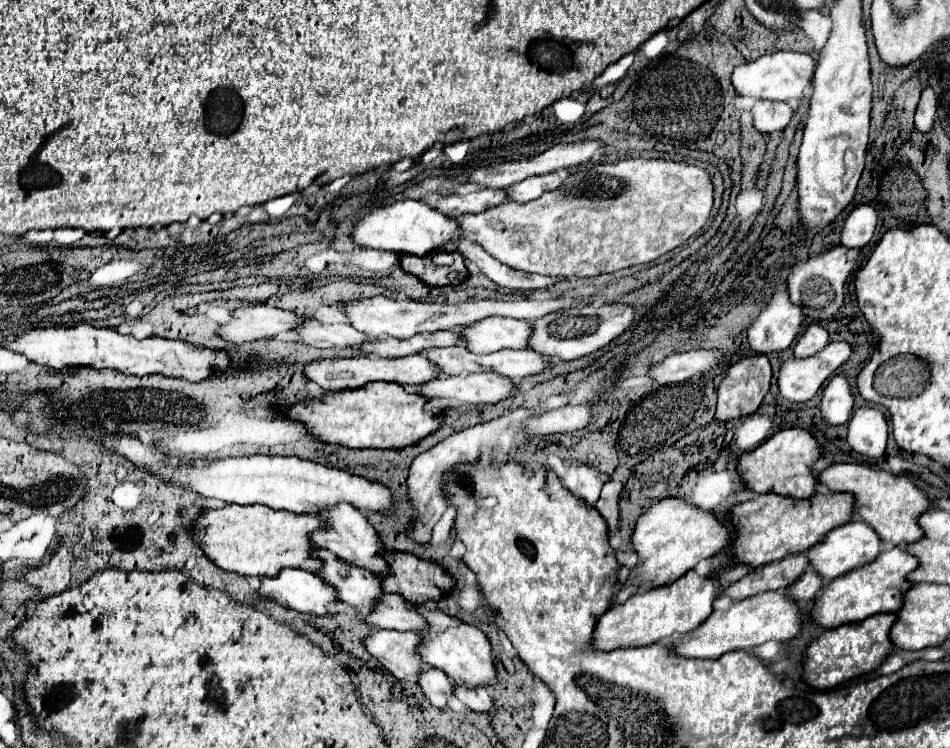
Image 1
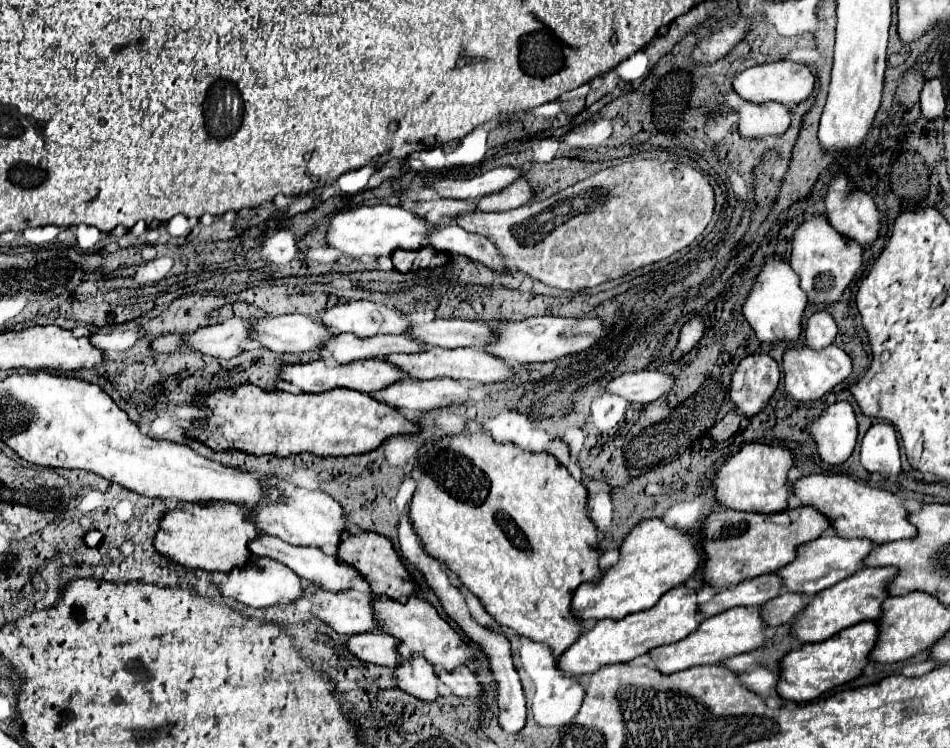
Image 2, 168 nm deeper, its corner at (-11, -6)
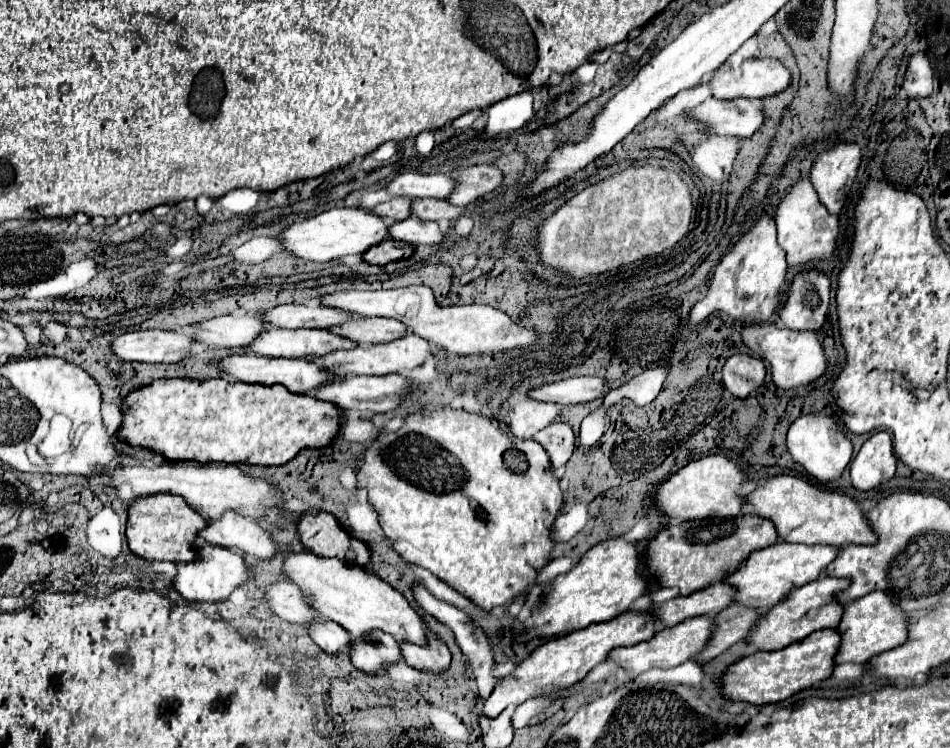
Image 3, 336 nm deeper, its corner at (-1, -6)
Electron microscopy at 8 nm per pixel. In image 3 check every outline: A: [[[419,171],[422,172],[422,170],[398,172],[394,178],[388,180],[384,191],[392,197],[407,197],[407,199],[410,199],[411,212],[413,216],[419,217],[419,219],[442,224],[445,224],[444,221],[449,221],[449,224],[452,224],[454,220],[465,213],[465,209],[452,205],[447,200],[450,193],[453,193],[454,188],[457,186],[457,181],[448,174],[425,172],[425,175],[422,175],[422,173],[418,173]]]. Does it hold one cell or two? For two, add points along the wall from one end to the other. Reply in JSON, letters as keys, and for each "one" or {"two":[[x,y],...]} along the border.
{"A":{"two":[[411,200],[416,197],[434,197],[446,200]]}}

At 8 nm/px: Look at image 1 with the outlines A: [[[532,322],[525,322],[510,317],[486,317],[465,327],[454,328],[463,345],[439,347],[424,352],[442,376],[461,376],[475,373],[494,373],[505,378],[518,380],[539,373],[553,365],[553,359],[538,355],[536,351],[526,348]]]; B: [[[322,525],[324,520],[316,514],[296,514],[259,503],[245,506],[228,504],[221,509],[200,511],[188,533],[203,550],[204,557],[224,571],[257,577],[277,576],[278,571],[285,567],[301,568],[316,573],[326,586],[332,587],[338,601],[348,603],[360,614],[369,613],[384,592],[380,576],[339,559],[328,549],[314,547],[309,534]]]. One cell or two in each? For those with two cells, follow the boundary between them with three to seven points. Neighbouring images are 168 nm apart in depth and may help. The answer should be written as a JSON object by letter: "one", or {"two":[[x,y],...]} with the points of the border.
{"A":{"two":[[463,344],[473,353],[487,353],[500,348],[525,348]]},"B":{"two":[[315,547],[310,554],[319,563],[316,573]]}}

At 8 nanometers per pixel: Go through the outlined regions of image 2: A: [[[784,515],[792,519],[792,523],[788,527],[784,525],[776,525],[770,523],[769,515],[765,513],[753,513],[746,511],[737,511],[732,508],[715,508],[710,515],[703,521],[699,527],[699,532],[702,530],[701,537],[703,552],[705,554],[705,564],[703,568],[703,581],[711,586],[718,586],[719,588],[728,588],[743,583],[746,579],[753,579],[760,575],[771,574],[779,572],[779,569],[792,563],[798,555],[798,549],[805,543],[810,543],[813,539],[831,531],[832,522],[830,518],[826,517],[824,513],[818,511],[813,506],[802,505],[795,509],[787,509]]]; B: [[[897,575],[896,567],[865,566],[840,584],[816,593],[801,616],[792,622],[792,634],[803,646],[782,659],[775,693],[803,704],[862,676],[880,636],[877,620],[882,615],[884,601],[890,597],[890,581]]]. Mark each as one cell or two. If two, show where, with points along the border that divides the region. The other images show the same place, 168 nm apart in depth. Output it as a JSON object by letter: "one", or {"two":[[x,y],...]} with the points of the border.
{"A":"one","B":{"two":[[876,621],[864,620],[857,622],[824,640],[805,642],[803,644]]}}

